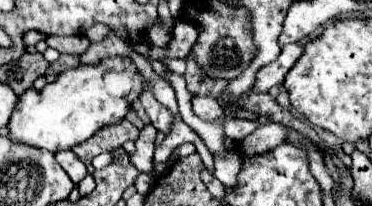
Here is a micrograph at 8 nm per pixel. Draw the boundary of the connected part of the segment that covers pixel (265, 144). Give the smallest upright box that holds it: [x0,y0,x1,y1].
[240,121,286,155]

